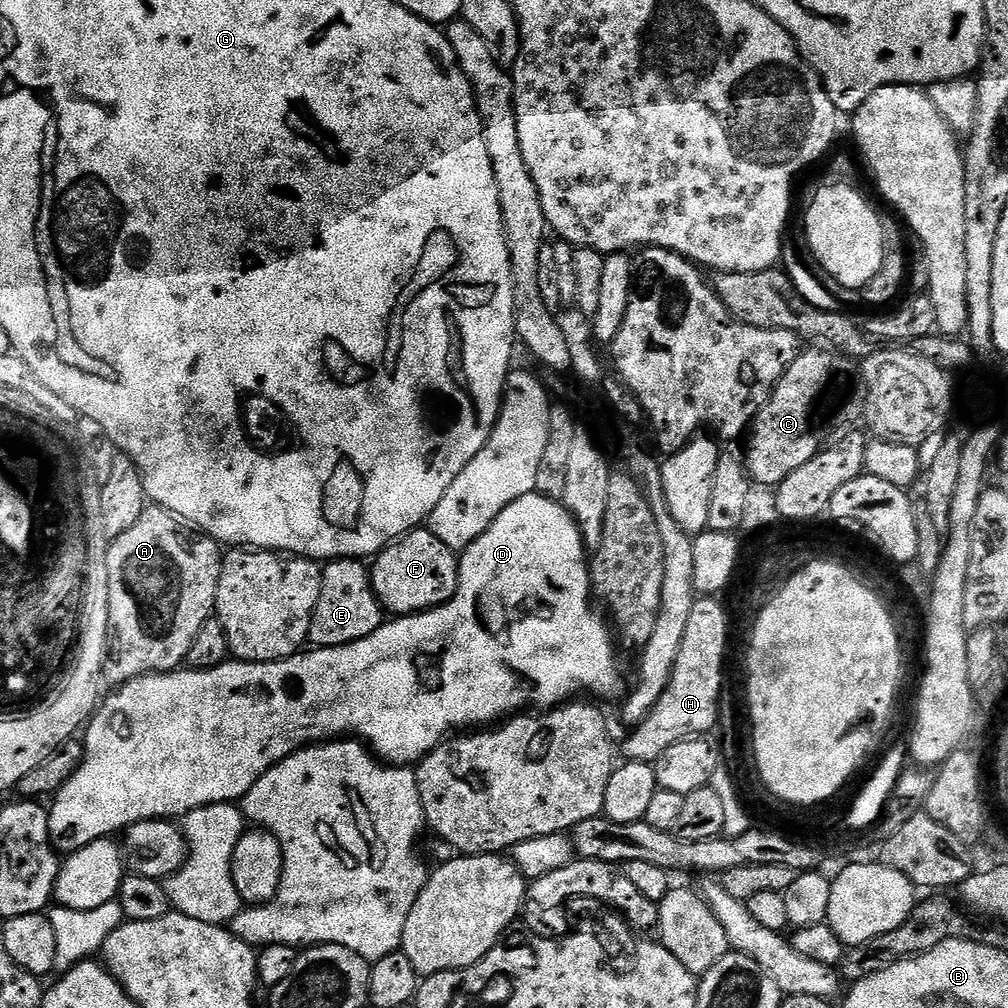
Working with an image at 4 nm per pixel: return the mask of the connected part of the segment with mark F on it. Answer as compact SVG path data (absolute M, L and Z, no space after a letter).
M421 526L412 532L392 541L387 548L371 561L372 589L378 602L384 607L385 613L397 616L413 616L416 612L427 612L429 608L437 608L454 598L456 587L460 584L460 561L457 553L453 552L446 542L441 542L427 527Z

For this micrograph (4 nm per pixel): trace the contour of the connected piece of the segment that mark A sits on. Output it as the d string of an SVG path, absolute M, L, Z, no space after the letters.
M159 506L145 507L142 518L126 534L118 534L118 538L111 540L104 556L109 574L110 639L102 676L107 683L109 680L112 686L119 686L139 676L170 672L187 661L194 634L202 630L207 620L213 619L221 559L221 545L211 536L189 530Z

